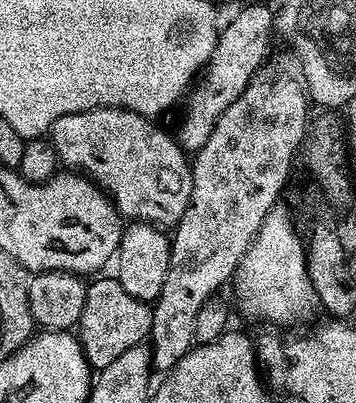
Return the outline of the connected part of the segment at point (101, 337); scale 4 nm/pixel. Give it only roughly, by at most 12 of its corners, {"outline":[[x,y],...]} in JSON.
{"outline":[[112,275],[88,285],[75,335],[90,369],[153,331]]}

